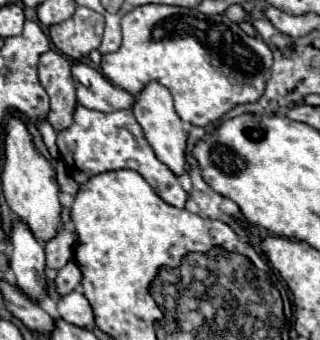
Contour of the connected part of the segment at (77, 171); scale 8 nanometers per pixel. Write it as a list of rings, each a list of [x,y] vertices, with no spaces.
[[[77,106],[75,122],[67,130],[57,134],[57,146],[67,166],[67,172],[77,184],[85,184],[91,176],[101,172],[129,168],[139,172],[167,204],[175,208],[185,206],[187,192],[179,186],[177,176],[163,162],[157,160],[131,110],[117,110],[105,114],[105,112],[93,112],[89,108]]]

